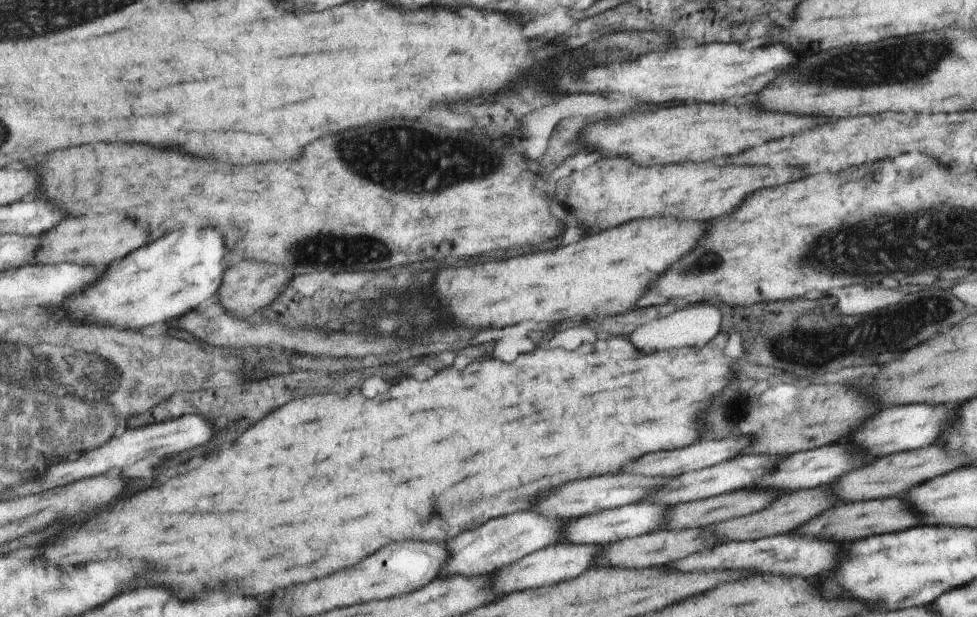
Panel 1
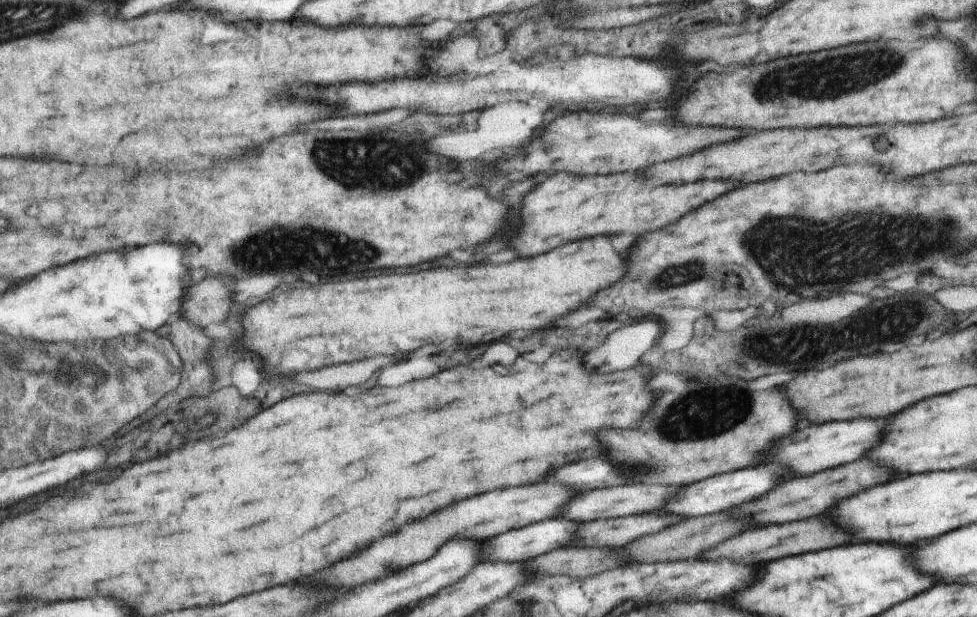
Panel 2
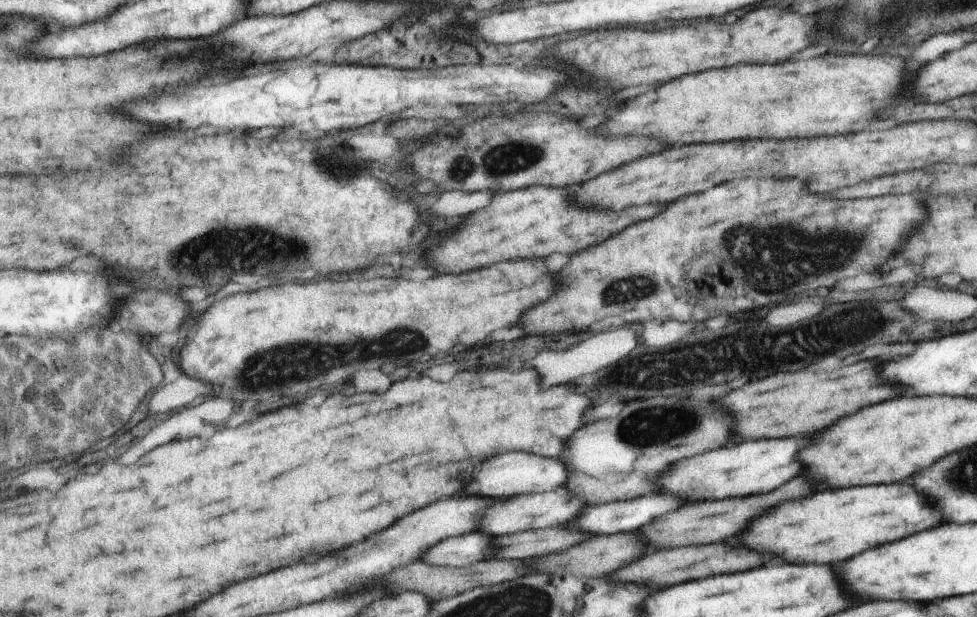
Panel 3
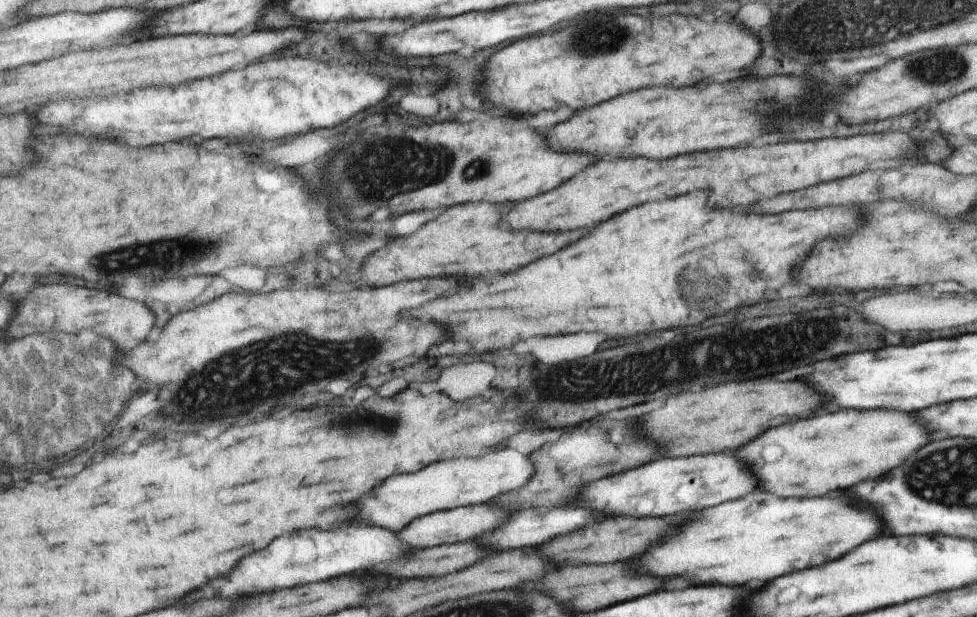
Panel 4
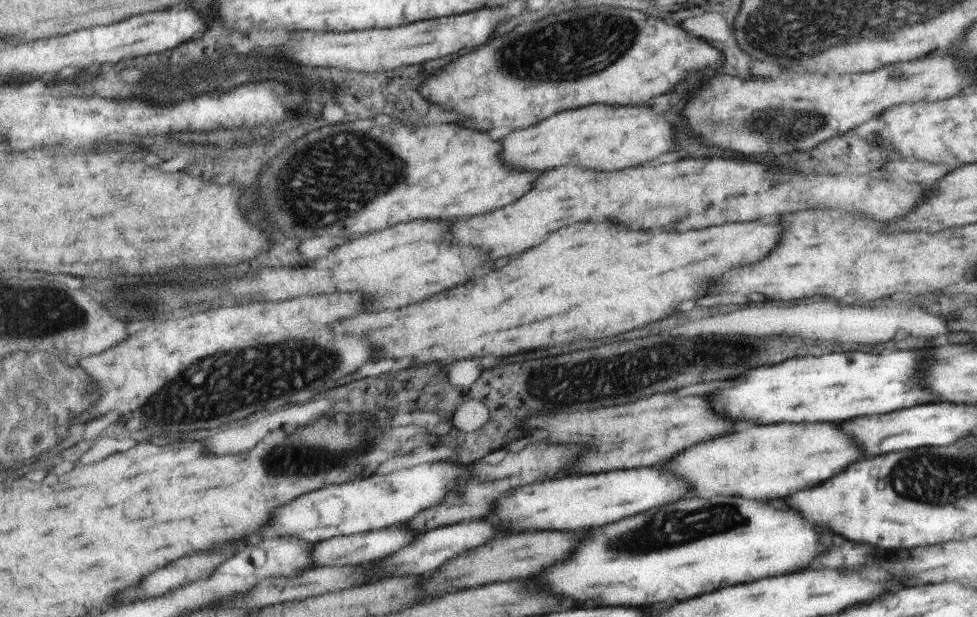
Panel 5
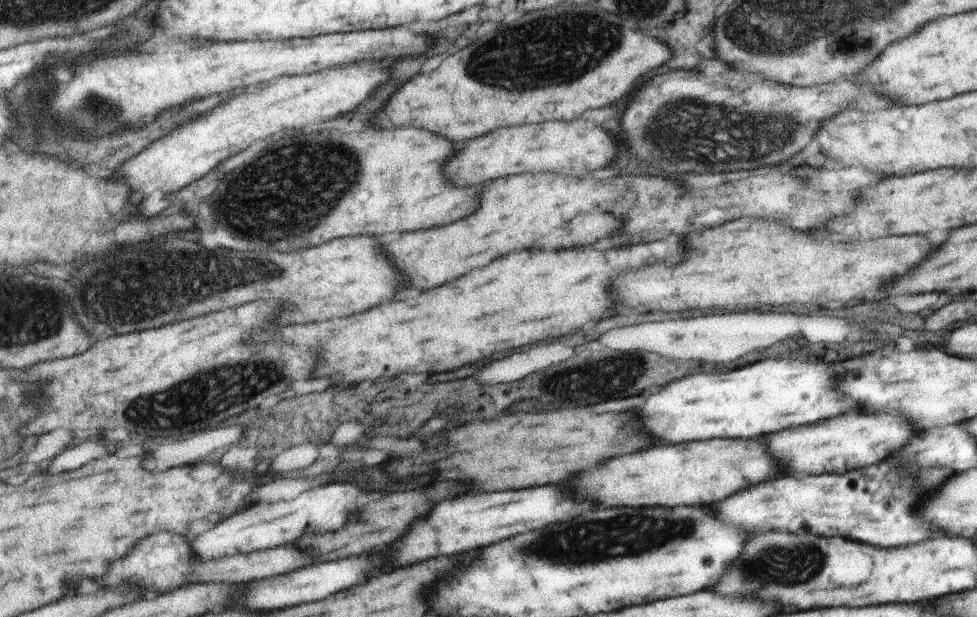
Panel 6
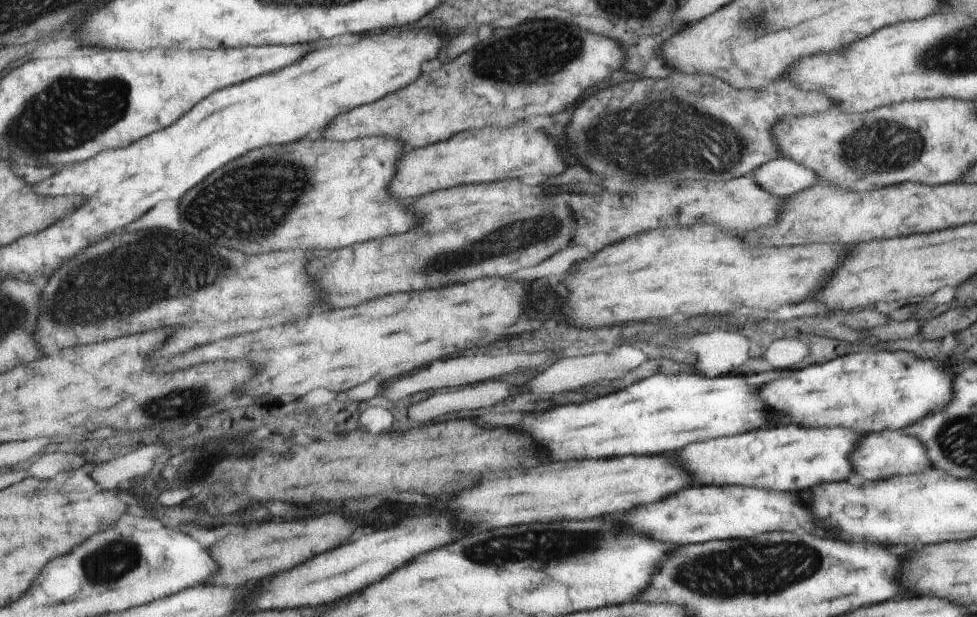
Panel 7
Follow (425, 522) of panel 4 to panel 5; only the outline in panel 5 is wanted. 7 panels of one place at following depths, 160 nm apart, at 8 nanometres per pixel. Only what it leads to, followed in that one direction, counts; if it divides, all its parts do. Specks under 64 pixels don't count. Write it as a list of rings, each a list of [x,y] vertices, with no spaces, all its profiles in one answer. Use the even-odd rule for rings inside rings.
[[[401,528],[331,538],[315,544],[315,552],[313,552],[315,566],[367,564],[405,548],[409,542],[413,542],[413,538],[415,538],[413,532]]]

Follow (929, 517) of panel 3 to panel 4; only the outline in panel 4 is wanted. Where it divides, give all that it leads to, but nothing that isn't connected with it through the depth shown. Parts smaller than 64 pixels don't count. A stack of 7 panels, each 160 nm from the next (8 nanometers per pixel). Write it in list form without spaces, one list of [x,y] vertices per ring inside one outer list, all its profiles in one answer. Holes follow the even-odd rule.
[[[753,490],[737,500],[727,500],[713,508],[691,512],[687,516],[675,516],[675,534],[665,536],[651,544],[641,556],[631,560],[631,570],[637,574],[651,574],[659,580],[685,578],[691,584],[723,584],[723,586],[761,586],[781,574],[819,566],[835,560],[851,548],[863,544],[881,532],[881,522],[873,512],[855,510],[849,498],[777,498],[773,494]]]

